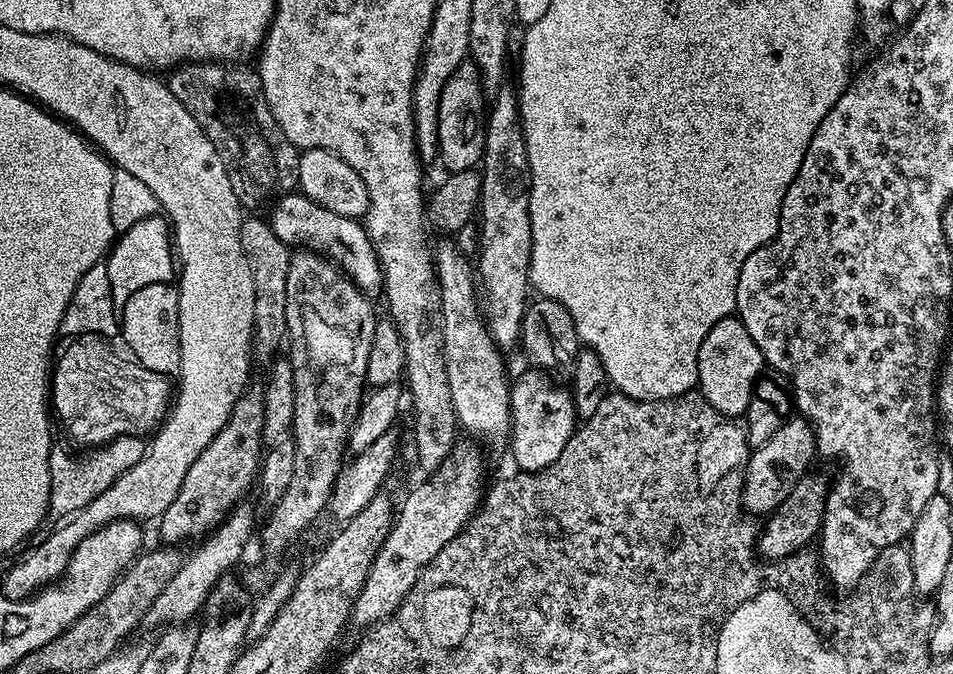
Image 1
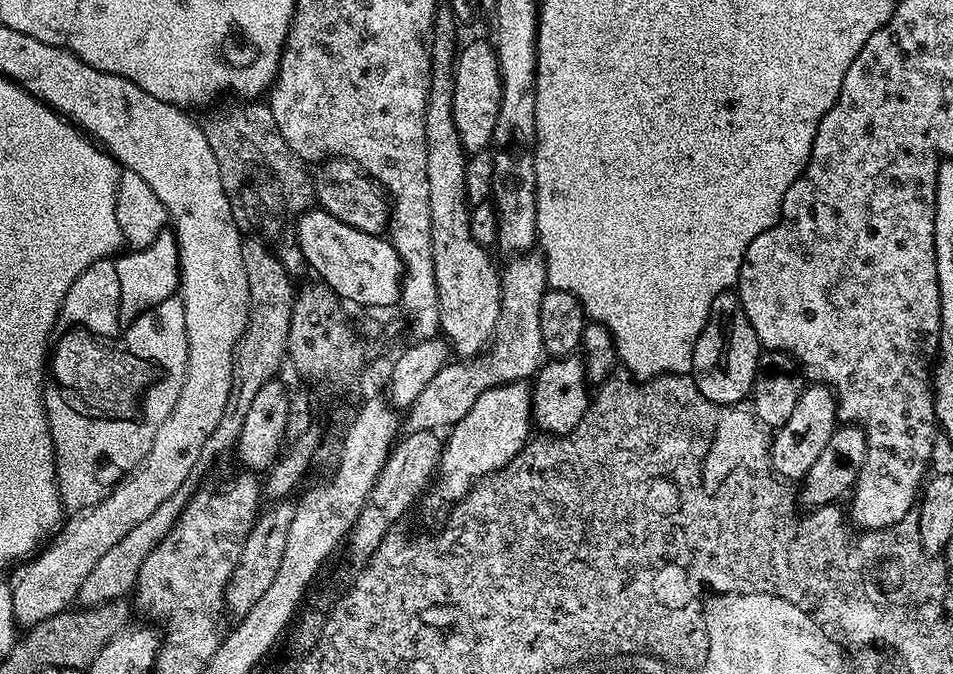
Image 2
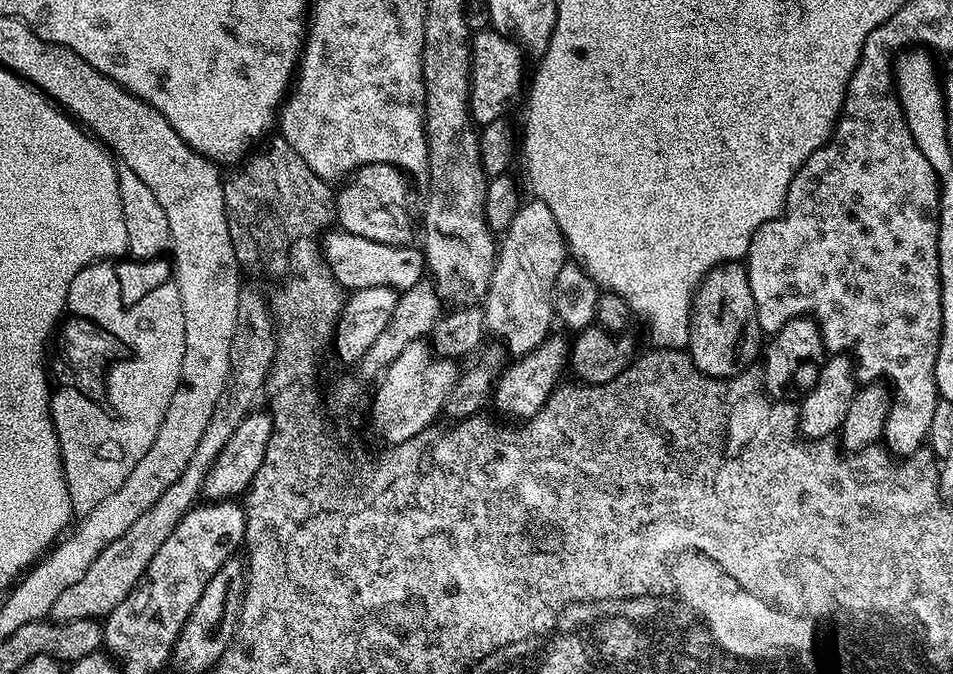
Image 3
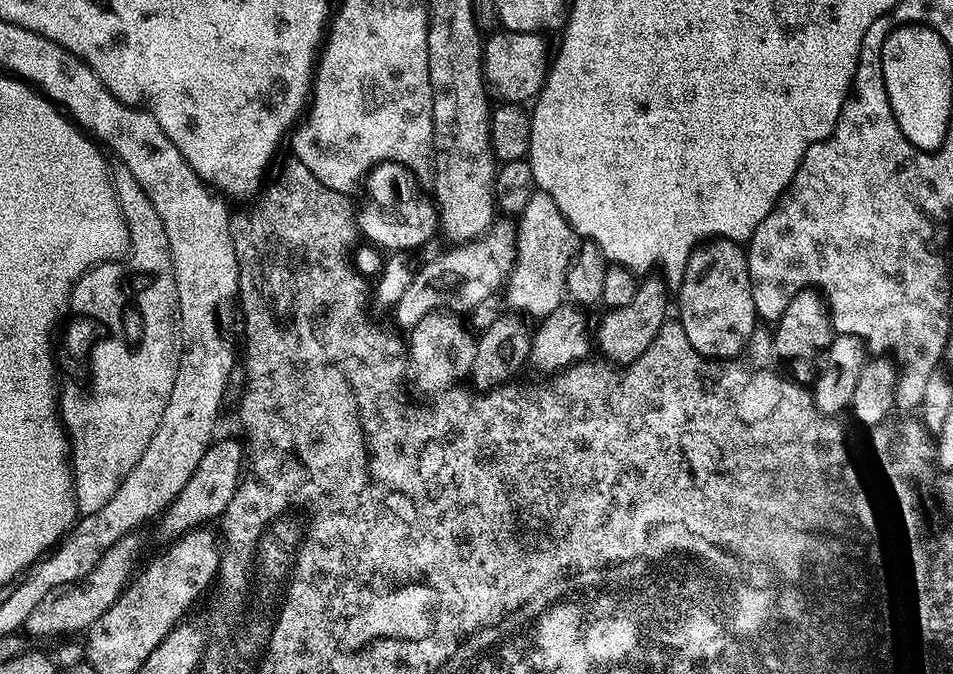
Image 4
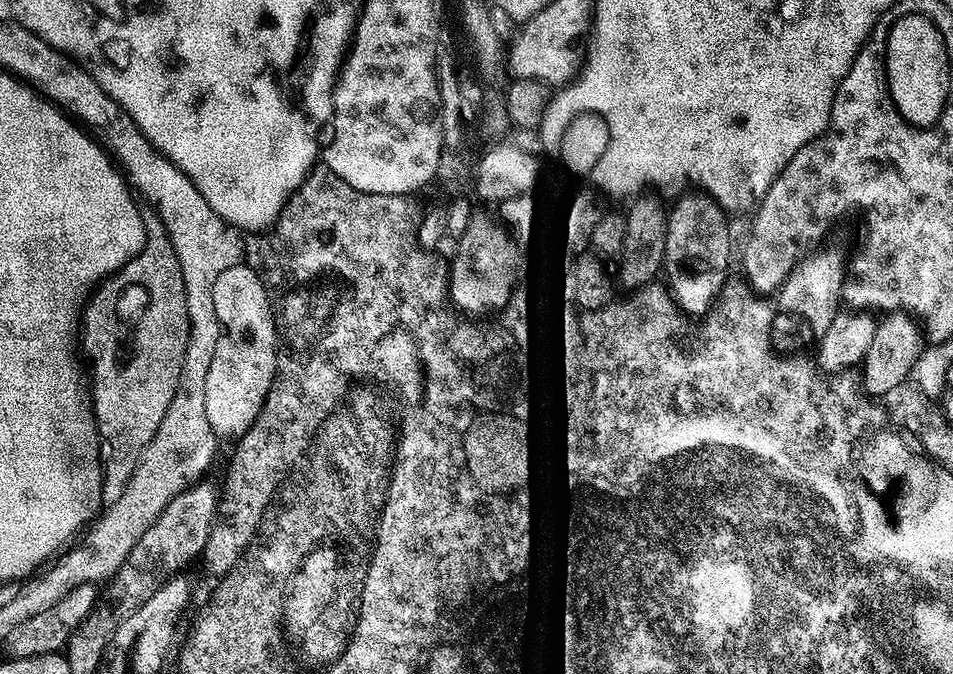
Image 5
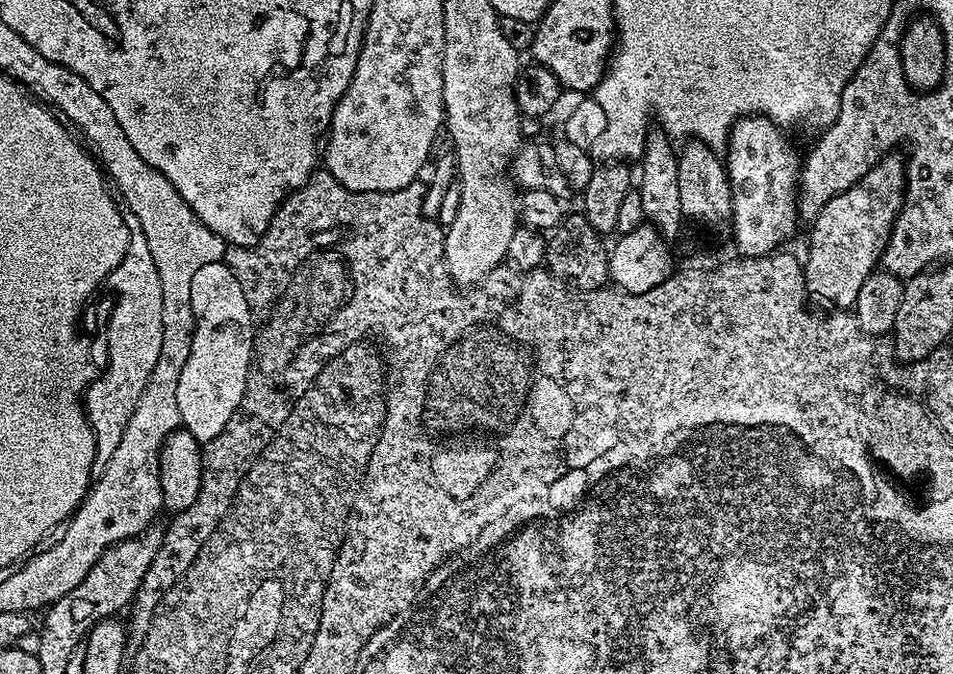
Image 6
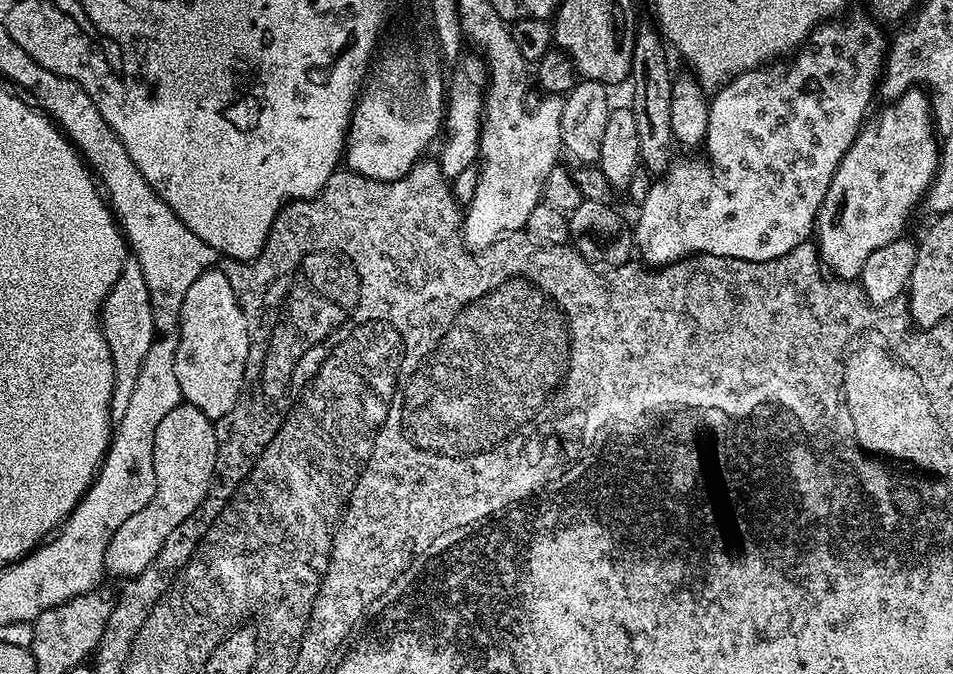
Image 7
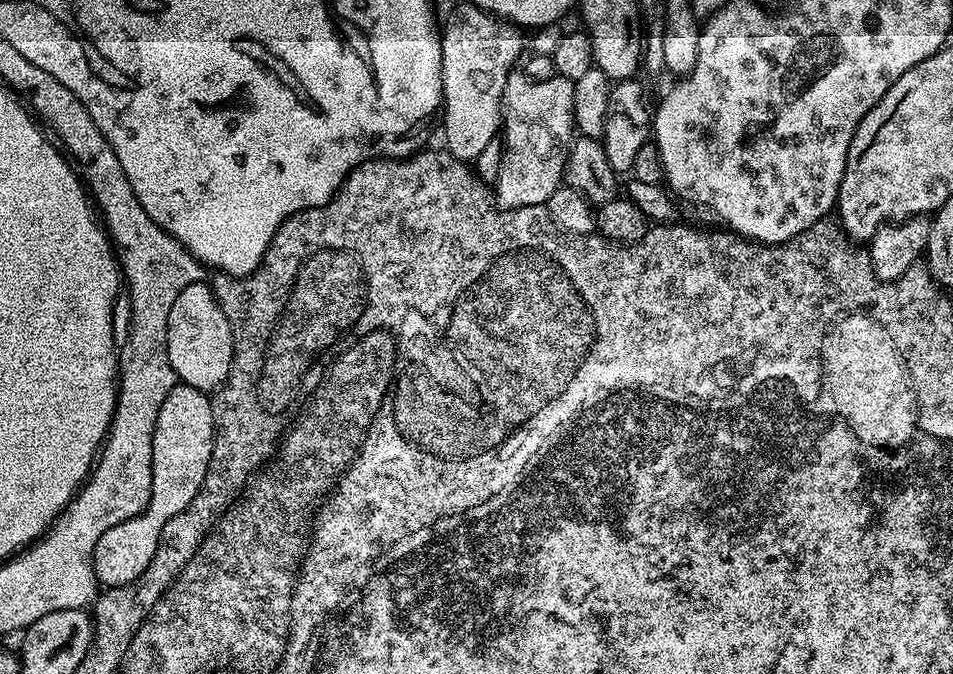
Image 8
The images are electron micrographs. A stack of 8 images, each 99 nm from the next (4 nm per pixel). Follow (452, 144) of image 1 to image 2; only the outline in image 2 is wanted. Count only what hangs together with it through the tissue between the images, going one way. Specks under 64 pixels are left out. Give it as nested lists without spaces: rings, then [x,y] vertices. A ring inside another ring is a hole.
[[[472,40],[459,49],[454,72],[454,126],[458,126],[458,138],[462,142],[465,153],[485,151],[492,144],[492,131],[498,122],[498,110],[502,106],[502,74],[500,62],[496,57],[495,47],[484,40]]]

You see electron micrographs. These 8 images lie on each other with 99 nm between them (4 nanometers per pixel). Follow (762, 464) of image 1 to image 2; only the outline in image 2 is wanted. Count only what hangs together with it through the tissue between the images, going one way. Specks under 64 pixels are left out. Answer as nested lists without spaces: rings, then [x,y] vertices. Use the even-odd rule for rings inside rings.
[[[812,382],[801,391],[794,406],[794,414],[786,418],[780,428],[775,429],[770,440],[772,471],[788,482],[798,482],[808,473],[810,466],[818,462],[818,454],[826,450],[826,442],[836,432],[838,417],[836,415],[836,393],[827,384]]]

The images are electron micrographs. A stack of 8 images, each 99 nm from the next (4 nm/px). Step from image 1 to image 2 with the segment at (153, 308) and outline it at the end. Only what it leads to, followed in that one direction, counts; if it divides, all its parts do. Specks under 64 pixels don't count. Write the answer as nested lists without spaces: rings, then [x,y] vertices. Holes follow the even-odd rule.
[[[168,297],[159,302],[155,310],[156,313],[150,313],[150,318],[142,326],[129,323],[127,330],[133,346],[131,355],[141,362],[147,362],[153,369],[160,368],[161,374],[164,375],[157,378],[156,385],[154,380],[151,387],[147,389],[148,420],[152,420],[152,424],[160,428],[162,422],[170,418],[178,402],[178,394],[184,385],[188,369],[188,339],[186,338],[186,310],[183,302],[178,298]]]

